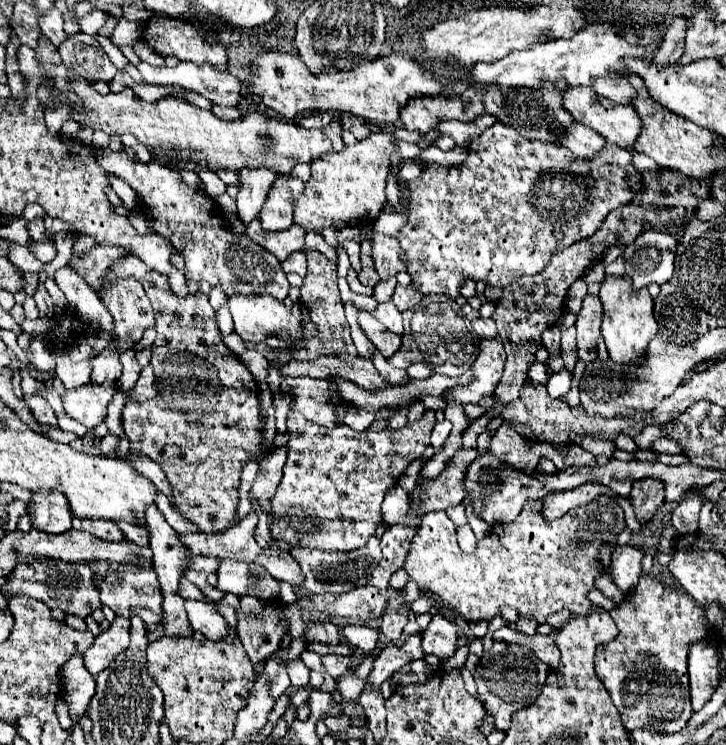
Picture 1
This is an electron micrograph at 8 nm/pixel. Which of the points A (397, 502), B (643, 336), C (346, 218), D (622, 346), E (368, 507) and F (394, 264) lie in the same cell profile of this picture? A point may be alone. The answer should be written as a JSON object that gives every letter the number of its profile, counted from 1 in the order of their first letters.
{"A":1,"B":2,"C":3,"D":2,"E":4,"F":5}

